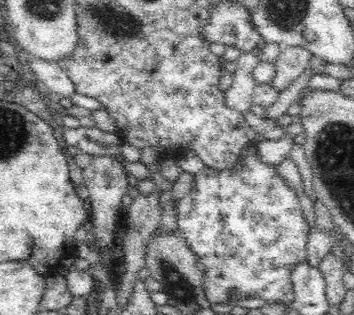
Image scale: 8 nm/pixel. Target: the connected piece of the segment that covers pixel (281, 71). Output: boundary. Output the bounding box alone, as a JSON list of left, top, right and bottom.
[270,46,313,92]

